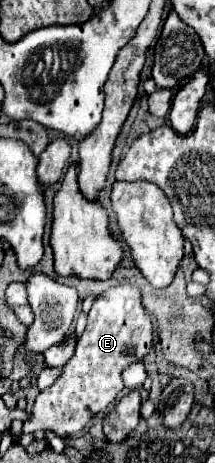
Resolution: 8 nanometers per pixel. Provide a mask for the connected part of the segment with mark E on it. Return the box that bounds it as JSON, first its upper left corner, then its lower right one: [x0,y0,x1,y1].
[22,284,152,436]

